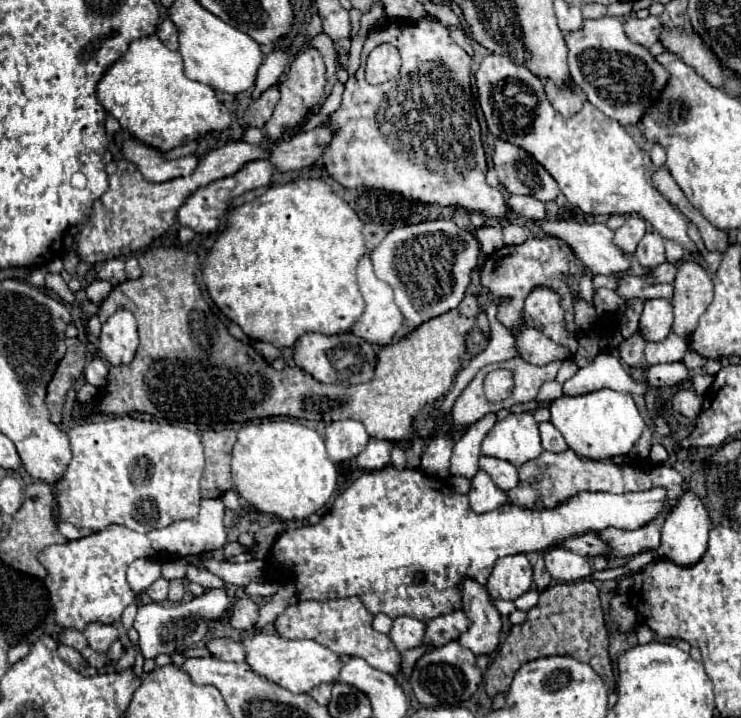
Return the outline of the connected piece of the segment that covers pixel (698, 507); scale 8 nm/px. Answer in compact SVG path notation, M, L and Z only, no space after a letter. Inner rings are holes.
M683 492L677 504L673 506L673 510L669 512L669 516L665 518L663 532L661 532L661 546L657 554L659 558L673 560L675 564L681 564L681 566L695 564L703 558L707 550L707 536L709 536L709 516L703 502L693 492Z

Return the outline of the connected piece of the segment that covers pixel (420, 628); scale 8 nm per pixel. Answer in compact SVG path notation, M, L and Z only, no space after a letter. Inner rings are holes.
M399 616L393 620L393 628L389 632L389 638L399 652L405 652L415 646L421 646L423 634L425 634L423 622L419 622L417 618L411 618L411 616Z

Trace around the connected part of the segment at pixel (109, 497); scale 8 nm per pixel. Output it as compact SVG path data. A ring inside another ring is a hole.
M131 416L95 420L77 424L67 432L73 458L63 478L53 486L63 522L93 532L109 524L149 532L199 514L199 480L205 460L197 432Z

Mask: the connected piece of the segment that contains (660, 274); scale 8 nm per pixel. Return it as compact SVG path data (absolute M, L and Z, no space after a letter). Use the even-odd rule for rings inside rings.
M663 262L663 266L655 266L655 270L649 270L649 274L653 274L655 282L667 284L667 282L673 282L675 280L677 266L671 264L671 262Z

